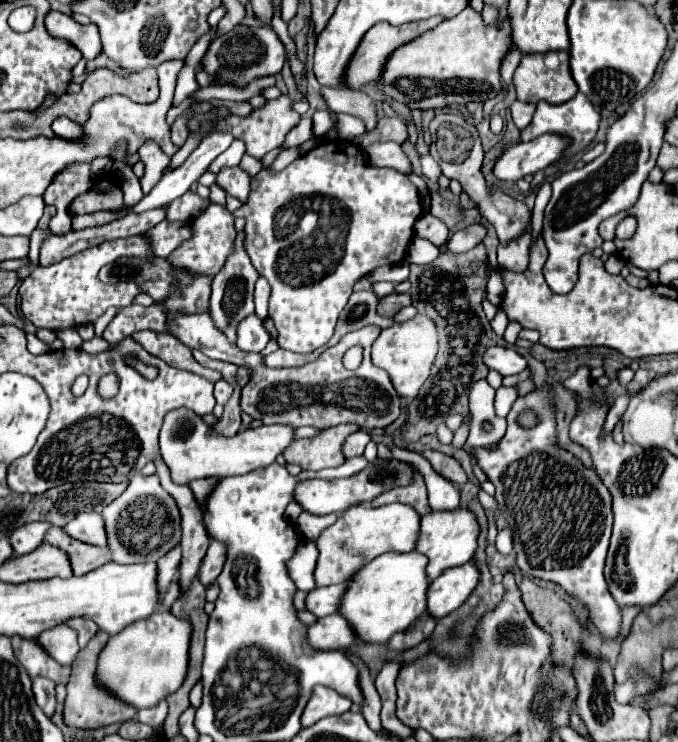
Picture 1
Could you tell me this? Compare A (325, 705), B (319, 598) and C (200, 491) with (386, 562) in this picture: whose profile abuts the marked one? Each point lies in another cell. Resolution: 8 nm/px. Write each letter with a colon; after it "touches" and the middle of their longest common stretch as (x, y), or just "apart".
A: apart
B: touches (342, 596)
C: apart

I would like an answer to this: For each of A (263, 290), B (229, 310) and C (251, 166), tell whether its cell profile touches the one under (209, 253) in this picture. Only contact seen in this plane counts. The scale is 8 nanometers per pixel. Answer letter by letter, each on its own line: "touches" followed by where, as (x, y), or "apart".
A: apart
B: touches (228, 257)
C: apart

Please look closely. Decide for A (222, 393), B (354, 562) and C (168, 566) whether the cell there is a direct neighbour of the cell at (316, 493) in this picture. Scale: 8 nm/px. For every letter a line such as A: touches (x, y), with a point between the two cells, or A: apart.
A: apart
B: touches (353, 505)
C: apart

